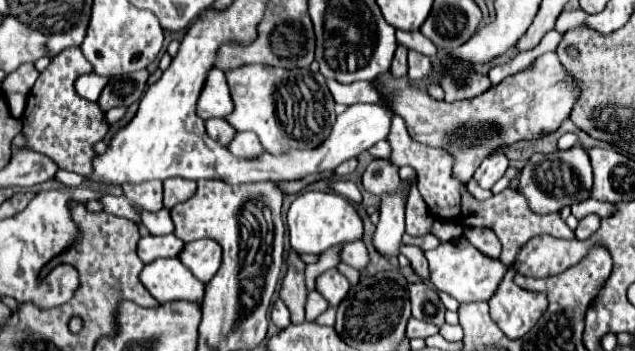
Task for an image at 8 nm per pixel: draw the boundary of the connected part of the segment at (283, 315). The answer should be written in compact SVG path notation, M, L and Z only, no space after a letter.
M278 300L272 308L272 322L278 326L278 328L286 328L290 326L290 312L286 308L286 304L282 300Z

